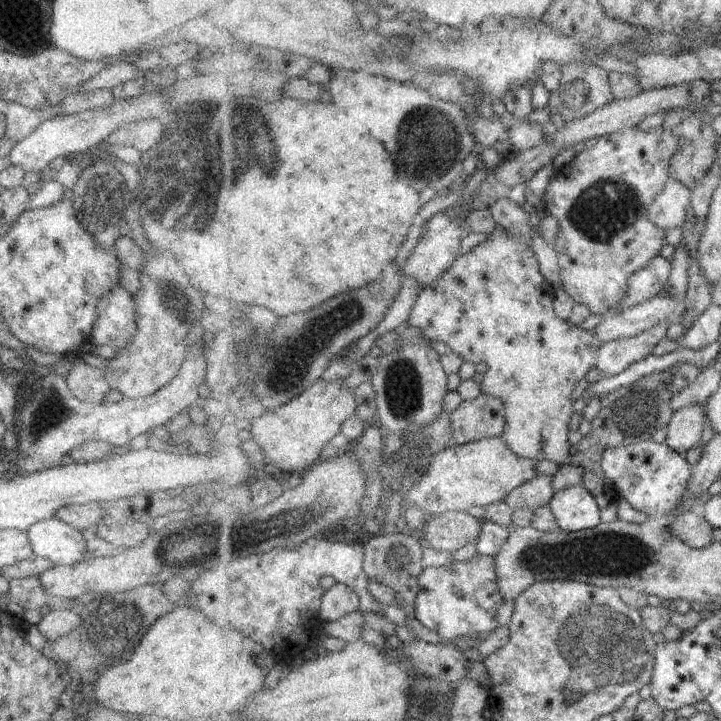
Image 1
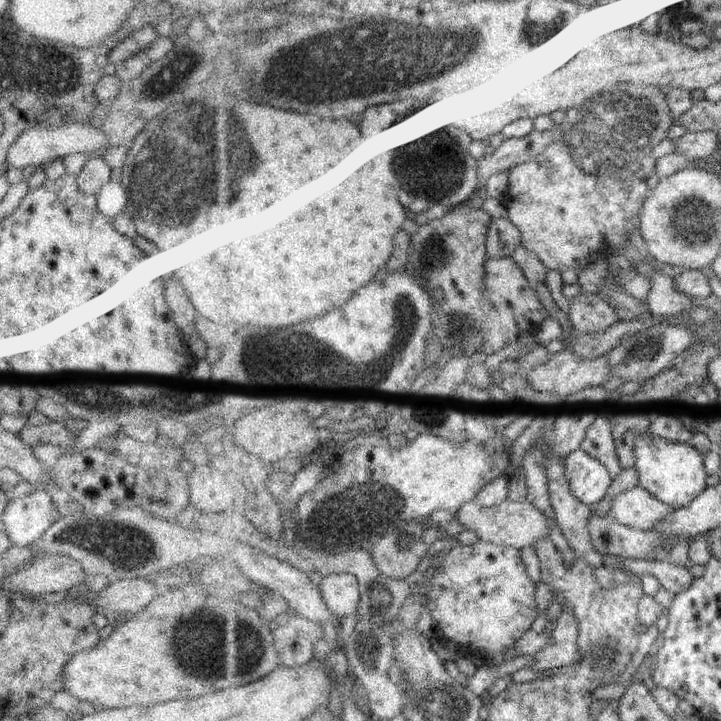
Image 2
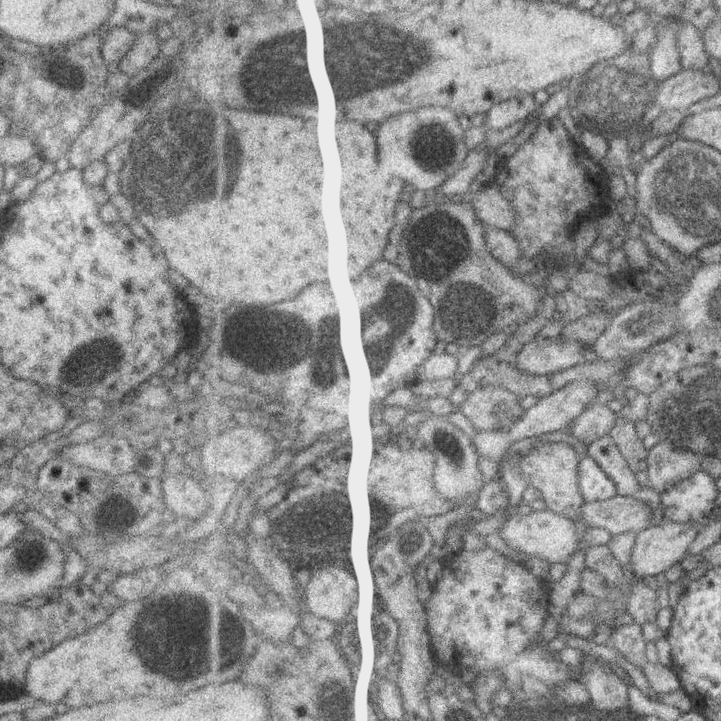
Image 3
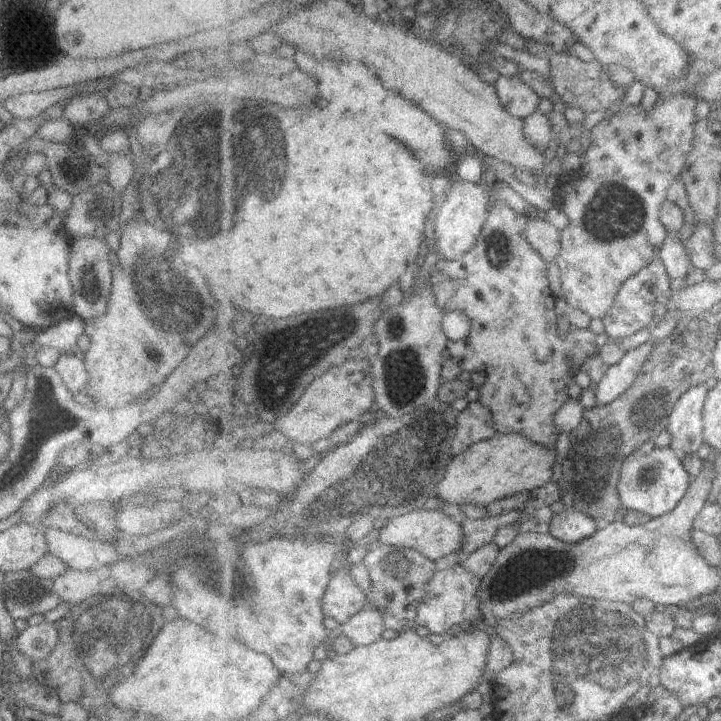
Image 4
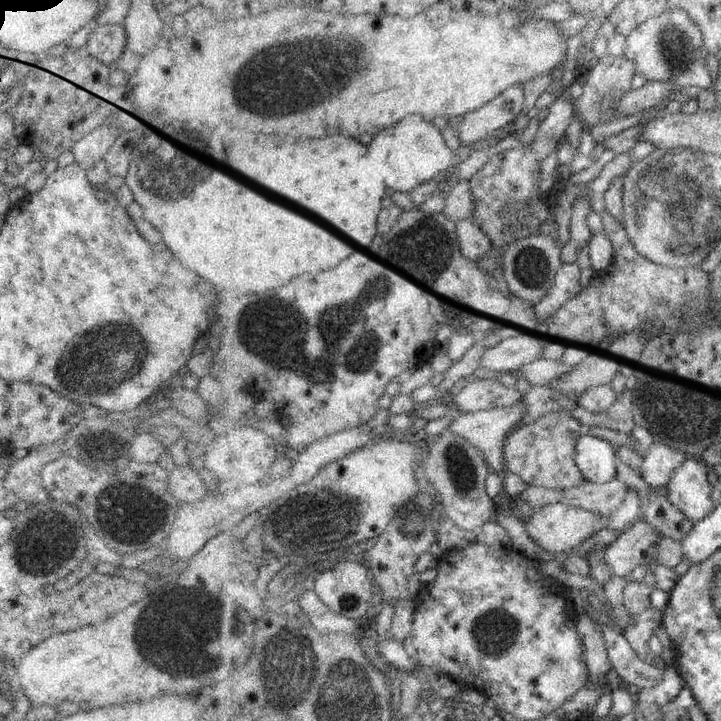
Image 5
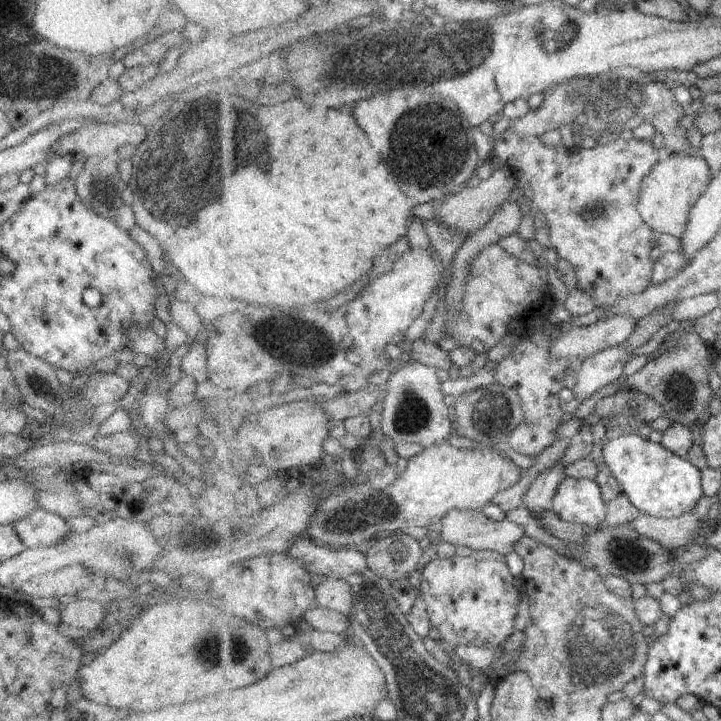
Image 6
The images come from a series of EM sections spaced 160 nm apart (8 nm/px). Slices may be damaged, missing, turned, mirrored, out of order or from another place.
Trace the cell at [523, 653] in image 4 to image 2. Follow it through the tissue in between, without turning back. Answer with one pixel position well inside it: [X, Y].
[610, 629]

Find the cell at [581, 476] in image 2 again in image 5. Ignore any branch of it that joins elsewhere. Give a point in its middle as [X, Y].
[598, 461]

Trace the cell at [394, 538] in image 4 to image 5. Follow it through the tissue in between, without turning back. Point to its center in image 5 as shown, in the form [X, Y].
[558, 529]

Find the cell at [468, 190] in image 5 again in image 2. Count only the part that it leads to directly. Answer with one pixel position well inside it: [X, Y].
[503, 237]

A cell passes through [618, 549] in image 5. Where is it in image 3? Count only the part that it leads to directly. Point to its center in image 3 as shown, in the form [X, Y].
[657, 550]

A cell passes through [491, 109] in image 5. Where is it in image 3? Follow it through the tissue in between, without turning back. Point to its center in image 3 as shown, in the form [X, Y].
[504, 116]

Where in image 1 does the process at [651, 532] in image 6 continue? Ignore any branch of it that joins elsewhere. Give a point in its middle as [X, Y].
[694, 529]

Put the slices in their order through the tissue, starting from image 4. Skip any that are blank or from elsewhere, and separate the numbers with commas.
4, 1, 6, 2, 3, 5

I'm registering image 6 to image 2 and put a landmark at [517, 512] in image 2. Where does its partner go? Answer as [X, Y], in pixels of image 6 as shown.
[513, 523]

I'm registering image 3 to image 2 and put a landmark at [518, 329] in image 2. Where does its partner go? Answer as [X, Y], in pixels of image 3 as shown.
[527, 308]

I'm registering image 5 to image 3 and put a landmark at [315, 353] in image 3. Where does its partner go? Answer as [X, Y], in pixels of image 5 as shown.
[330, 342]

